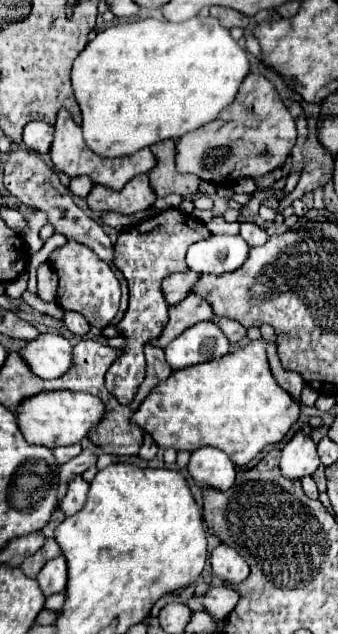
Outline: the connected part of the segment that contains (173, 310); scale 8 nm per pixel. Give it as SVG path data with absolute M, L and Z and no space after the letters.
M190 293L184 301L176 303L170 307L170 321L168 325L164 327L162 335L156 339L156 345L160 345L162 349L172 341L176 339L184 329L196 325L198 321L208 321L214 317L212 313L212 307L198 295Z

